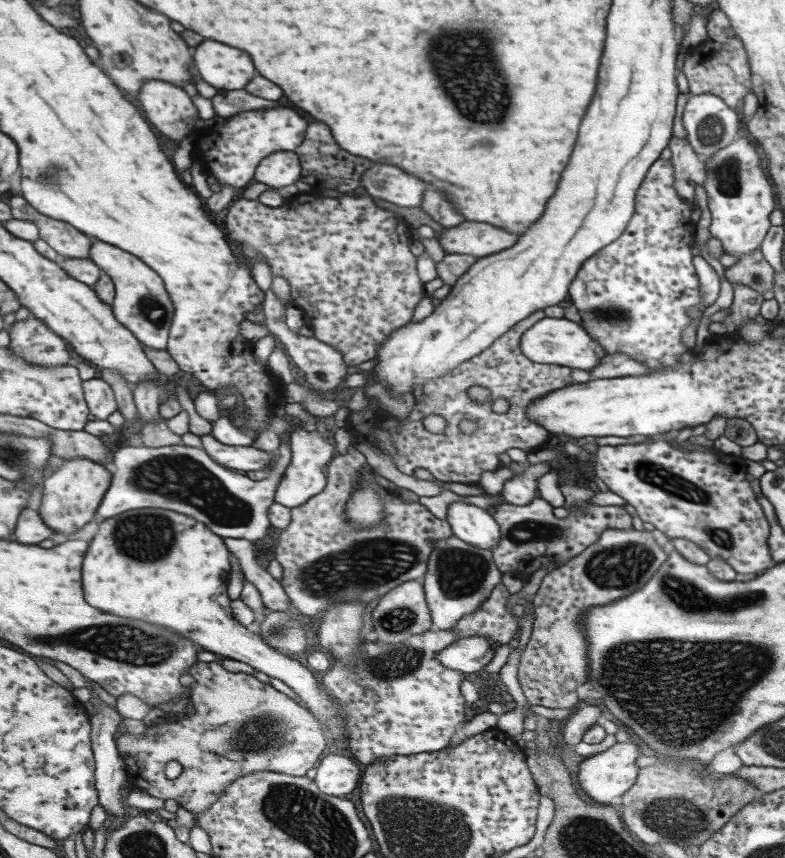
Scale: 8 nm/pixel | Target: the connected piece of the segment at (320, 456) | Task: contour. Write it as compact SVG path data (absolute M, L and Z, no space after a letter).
M301 424L299 426L299 429L290 431L292 461L276 490L276 502L290 509L304 505L325 490L328 485L328 466L336 457L335 446L331 442L327 442L326 432L322 434L321 431L307 432L301 428Z

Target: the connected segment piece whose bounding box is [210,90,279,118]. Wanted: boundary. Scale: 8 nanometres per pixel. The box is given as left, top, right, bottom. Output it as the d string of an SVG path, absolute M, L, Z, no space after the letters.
M233 90L233 92L223 92L210 98L215 106L217 115L227 118L227 116L235 116L239 112L245 110L261 110L261 108L271 108L271 106L279 106L277 102L269 102L265 98L253 96L247 90Z

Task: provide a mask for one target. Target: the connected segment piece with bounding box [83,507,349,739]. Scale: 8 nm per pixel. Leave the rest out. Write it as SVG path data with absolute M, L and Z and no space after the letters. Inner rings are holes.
M153 507L128 510L113 518L105 519L100 524L98 532L85 558L85 574L83 574L85 598L89 598L91 606L97 606L105 614L153 622L173 632L205 632L207 636L185 636L185 638L193 638L193 642L213 650L217 658L226 657L244 662L269 677L278 678L298 694L301 703L316 716L330 739L334 736L341 736L341 734L349 736L349 728L345 727L345 715L341 715L342 706L324 689L320 675L308 666L303 666L301 662L277 651L277 648L269 646L259 634L251 632L233 614L231 597L227 592L229 590L227 584L229 584L232 572L233 554L228 549L227 543L223 542L225 539L221 538L221 535L196 518L192 516L189 518L188 514ZM169 530L171 530L173 540L165 542L165 538L169 538L167 534Z

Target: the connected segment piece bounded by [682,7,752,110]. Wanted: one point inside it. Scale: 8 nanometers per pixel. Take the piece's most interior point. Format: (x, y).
(721, 68)

